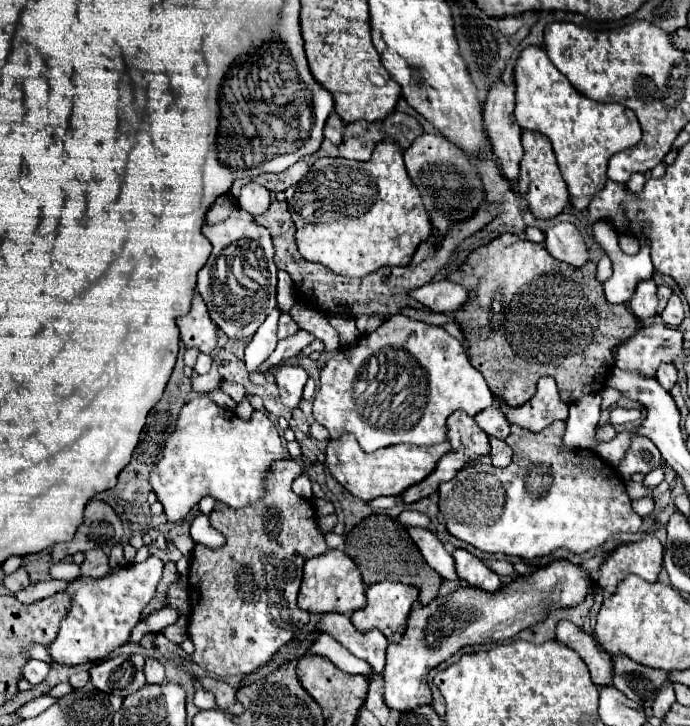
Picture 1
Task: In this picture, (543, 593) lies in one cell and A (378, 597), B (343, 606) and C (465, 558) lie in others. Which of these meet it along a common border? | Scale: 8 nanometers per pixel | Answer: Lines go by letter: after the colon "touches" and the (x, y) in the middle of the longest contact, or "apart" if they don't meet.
A: touches (405, 629)
B: apart
C: touches (482, 588)

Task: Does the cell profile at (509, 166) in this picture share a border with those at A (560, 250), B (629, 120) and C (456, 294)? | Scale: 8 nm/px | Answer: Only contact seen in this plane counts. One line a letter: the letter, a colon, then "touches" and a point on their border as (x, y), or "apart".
A: apart
B: touches (514, 107)
C: apart

